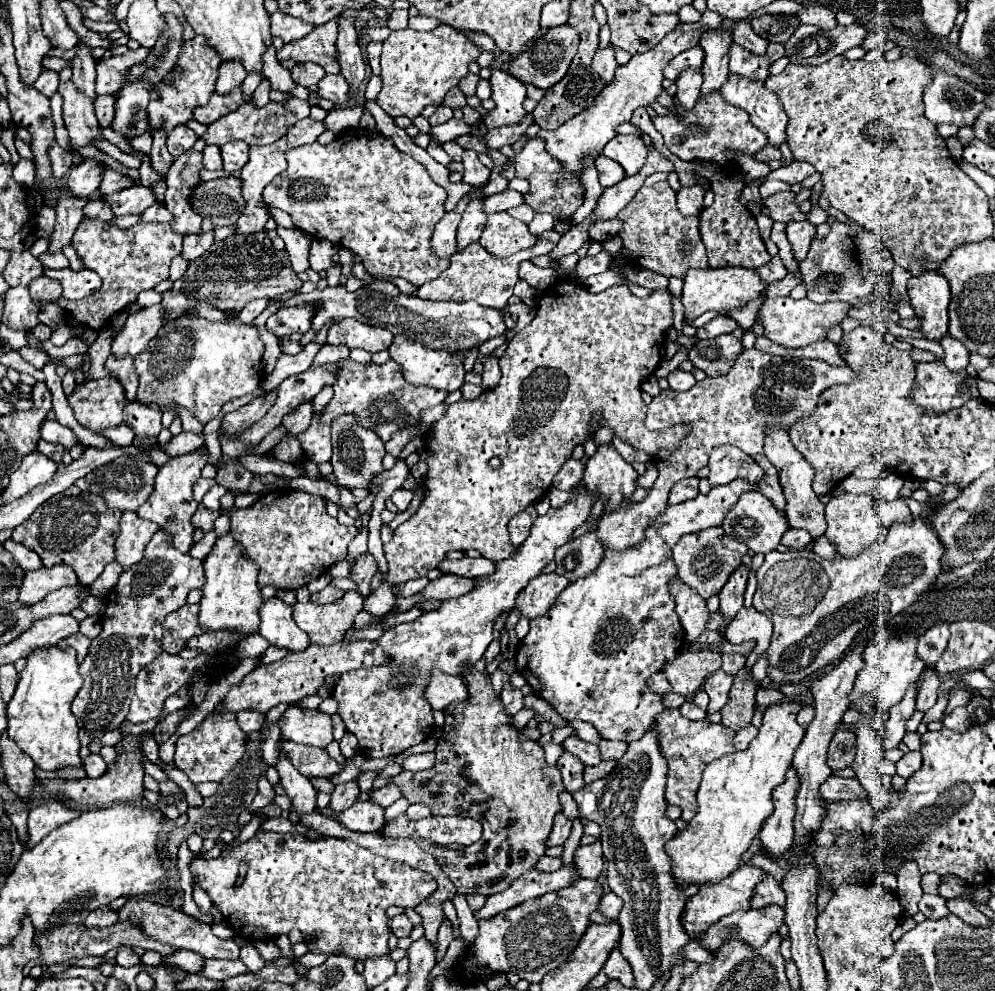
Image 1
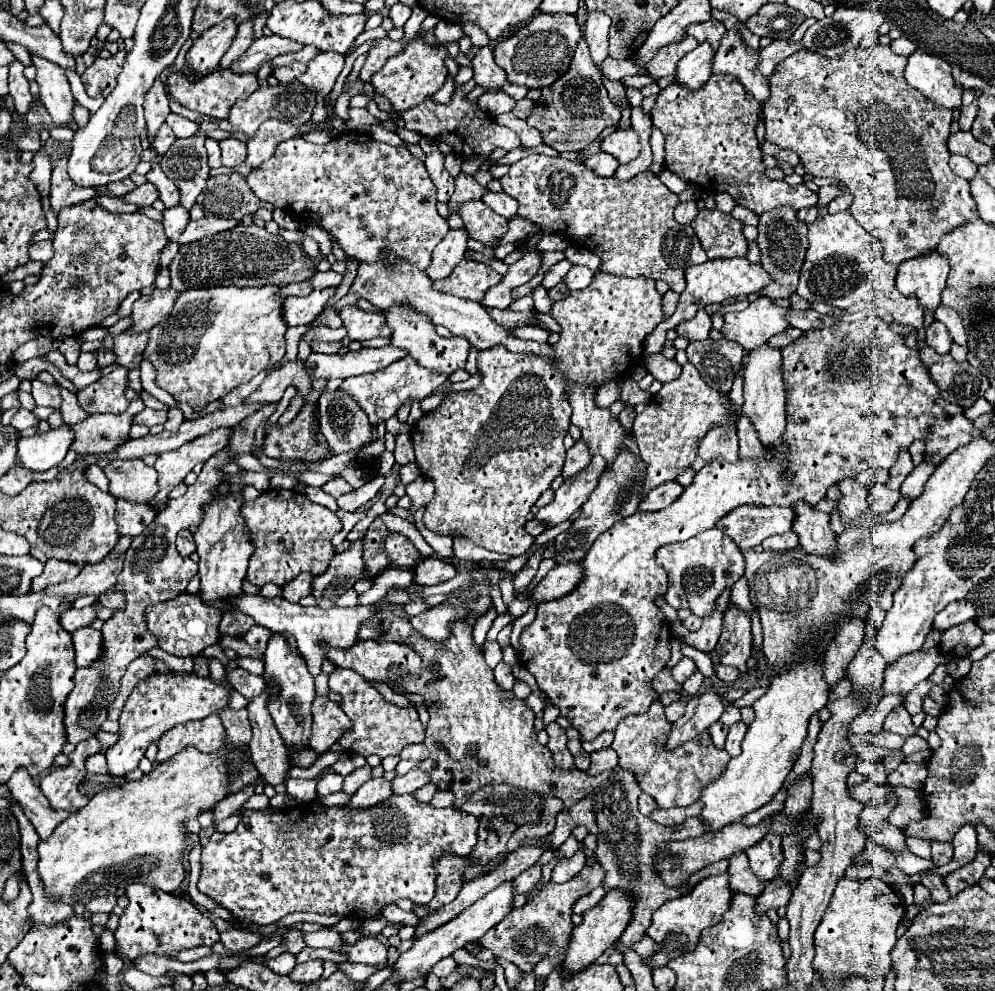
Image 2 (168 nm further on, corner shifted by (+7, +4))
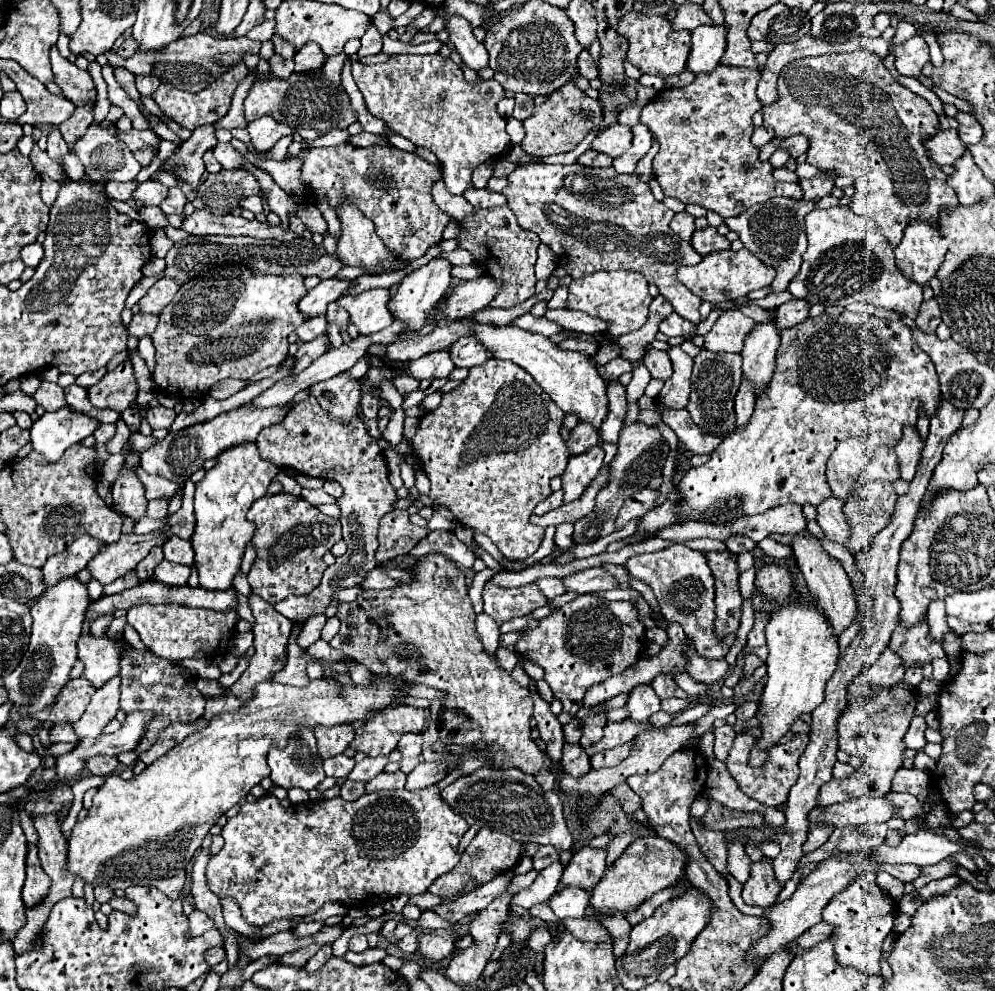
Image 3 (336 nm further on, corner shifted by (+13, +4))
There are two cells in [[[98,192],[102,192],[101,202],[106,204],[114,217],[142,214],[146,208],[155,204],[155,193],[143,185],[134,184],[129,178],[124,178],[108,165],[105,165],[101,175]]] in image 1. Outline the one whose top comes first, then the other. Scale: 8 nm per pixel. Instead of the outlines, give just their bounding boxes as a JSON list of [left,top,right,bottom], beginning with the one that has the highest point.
[[98,165,134,195],[101,184,157,217]]

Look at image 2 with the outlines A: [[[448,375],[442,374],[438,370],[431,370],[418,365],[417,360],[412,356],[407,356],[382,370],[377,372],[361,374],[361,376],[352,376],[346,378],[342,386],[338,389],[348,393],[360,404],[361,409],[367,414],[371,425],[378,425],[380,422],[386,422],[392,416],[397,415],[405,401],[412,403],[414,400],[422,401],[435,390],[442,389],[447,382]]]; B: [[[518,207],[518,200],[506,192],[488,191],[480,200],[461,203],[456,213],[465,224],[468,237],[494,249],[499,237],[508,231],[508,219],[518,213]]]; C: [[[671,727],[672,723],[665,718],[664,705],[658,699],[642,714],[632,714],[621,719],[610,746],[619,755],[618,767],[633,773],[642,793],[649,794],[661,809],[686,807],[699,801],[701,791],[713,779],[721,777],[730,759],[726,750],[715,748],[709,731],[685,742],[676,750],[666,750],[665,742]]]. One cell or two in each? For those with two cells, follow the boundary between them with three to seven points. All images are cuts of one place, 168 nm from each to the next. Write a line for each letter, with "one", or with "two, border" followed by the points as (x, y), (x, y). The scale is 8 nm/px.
A: one
B: two, border (480, 200), (494, 210), (507, 219)
C: one

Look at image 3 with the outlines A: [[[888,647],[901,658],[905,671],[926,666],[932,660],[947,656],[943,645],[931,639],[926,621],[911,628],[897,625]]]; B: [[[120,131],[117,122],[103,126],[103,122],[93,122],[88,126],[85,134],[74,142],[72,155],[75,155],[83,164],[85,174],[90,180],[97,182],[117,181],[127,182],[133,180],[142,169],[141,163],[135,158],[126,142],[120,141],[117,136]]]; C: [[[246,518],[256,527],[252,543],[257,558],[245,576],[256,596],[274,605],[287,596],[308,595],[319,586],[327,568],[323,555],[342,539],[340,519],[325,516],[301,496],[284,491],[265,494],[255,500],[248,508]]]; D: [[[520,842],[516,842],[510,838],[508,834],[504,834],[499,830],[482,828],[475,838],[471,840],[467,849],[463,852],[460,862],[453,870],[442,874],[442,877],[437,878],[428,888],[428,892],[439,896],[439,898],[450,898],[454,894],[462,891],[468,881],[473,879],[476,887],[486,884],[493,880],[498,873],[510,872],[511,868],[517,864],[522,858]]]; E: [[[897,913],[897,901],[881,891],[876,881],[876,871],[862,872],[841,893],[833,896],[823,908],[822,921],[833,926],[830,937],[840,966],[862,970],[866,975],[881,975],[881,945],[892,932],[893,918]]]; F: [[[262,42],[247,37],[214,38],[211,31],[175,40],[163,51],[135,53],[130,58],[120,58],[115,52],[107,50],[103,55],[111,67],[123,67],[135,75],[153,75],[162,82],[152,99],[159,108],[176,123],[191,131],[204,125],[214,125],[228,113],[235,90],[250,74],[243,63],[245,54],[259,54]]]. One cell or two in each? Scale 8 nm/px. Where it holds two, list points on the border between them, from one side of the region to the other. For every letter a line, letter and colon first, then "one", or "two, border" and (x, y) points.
A: one
B: one
C: one
D: one
E: one
F: two, border (242, 61), (232, 65), (199, 91), (187, 91), (162, 83)

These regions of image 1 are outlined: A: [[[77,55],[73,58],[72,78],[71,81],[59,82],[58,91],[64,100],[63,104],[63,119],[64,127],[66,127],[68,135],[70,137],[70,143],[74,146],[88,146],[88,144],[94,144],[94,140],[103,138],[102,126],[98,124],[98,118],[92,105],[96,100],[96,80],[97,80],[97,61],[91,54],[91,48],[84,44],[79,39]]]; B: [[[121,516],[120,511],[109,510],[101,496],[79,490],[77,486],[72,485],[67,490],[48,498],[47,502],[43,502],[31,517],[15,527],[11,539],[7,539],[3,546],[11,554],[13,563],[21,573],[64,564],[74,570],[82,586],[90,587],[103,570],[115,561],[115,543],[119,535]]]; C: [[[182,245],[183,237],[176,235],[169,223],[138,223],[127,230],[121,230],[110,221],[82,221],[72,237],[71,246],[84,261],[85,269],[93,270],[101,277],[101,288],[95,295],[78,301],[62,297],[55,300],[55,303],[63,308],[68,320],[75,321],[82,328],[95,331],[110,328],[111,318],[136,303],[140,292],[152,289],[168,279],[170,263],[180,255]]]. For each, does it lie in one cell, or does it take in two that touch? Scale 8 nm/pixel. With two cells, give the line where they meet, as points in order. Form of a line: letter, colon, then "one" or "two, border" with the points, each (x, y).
A: two, border (71, 81), (77, 89), (93, 102)
B: two, border (10, 539), (31, 549), (39, 557), (43, 566)
C: one

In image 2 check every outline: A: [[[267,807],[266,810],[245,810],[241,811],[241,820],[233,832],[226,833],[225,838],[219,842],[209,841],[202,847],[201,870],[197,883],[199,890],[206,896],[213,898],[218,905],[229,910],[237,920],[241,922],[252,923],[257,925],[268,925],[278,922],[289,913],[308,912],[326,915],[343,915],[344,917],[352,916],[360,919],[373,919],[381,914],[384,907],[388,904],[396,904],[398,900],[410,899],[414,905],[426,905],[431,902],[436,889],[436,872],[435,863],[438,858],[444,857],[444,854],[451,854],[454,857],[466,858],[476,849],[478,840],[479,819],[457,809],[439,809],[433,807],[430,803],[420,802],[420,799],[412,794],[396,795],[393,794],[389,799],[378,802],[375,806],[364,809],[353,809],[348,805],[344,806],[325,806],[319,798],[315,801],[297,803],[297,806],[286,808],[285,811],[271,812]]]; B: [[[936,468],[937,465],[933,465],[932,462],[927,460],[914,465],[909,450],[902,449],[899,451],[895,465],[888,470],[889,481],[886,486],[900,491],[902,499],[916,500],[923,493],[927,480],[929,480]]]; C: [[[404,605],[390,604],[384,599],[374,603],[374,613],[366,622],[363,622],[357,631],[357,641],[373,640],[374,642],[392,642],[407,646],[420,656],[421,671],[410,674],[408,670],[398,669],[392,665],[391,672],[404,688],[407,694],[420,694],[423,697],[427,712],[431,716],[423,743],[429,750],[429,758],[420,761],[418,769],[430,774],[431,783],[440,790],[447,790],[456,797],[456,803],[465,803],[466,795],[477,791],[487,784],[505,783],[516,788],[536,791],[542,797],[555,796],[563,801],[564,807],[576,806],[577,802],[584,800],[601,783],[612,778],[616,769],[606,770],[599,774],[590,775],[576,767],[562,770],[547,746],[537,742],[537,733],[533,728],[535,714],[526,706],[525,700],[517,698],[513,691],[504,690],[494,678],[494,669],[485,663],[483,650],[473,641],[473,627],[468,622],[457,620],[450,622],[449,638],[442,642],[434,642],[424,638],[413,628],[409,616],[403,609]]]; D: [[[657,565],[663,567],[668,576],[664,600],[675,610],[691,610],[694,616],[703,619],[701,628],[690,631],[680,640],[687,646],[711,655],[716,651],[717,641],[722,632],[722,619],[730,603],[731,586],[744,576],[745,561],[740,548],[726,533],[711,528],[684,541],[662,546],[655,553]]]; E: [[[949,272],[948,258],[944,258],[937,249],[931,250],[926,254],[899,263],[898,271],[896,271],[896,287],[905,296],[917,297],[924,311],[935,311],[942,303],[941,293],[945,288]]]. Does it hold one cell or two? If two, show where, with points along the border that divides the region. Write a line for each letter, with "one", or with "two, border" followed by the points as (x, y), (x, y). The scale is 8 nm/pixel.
A: one
B: two, border (915, 465), (902, 482), (900, 490)
C: one
D: two, border (729, 589), (727, 588), (715, 600), (716, 607), (712, 613), (702, 618)
E: one

